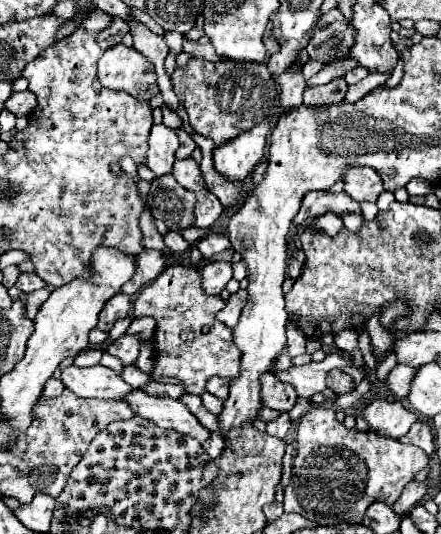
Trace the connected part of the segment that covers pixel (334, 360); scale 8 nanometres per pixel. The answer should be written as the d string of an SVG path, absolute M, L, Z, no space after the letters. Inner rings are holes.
M339 353L327 355L321 363L309 363L305 367L289 367L287 371L273 371L273 375L277 379L281 379L283 383L295 387L297 397L305 397L311 399L315 393L323 393L325 389L325 377L331 369L341 367L347 375L353 377L355 383L361 383L361 379L365 377L365 369L355 369L353 361L343 359Z

